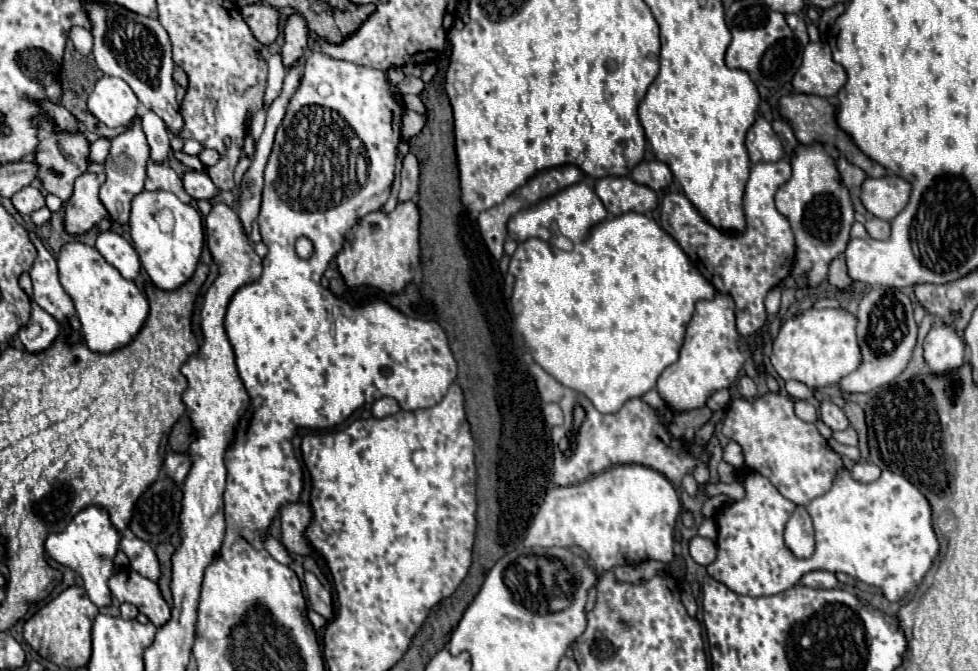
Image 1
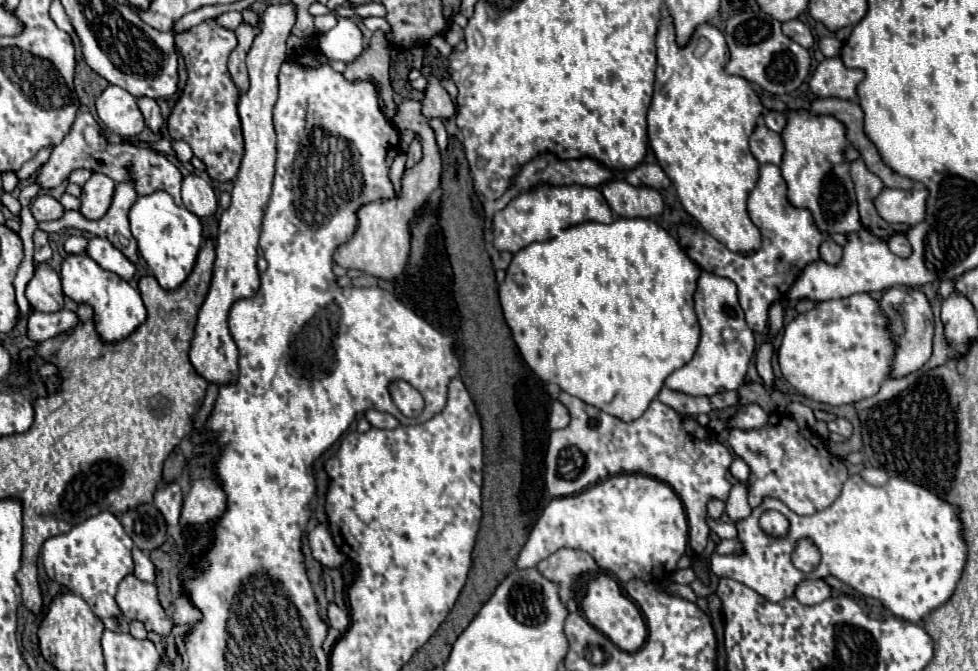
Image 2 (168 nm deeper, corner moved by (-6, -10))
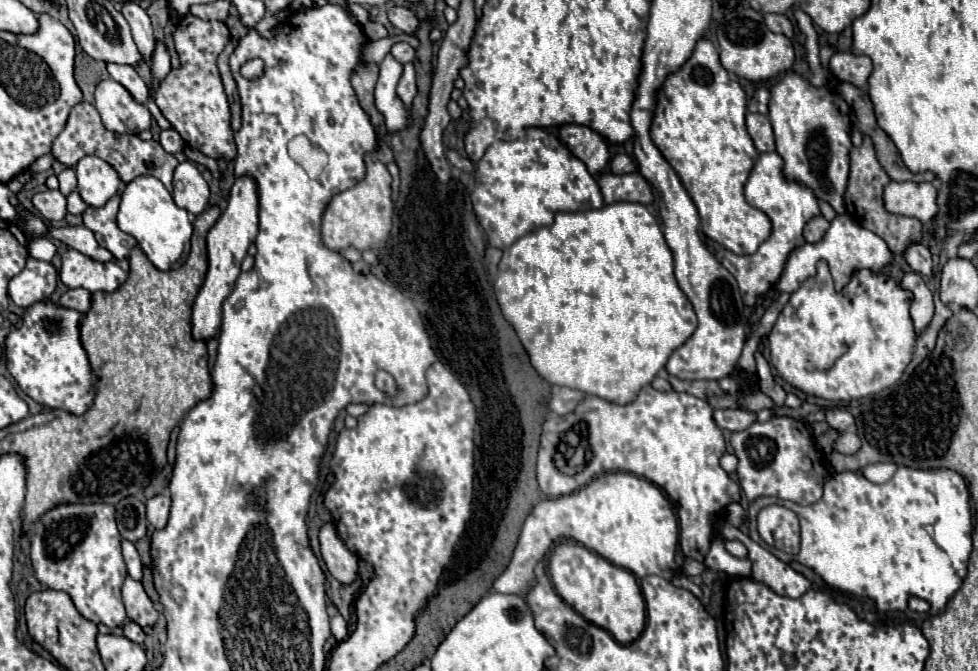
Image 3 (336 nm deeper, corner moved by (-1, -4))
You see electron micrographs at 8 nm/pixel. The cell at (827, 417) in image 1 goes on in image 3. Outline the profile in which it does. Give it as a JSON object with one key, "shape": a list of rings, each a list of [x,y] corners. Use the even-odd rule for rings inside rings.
{"shape":[[[834,408],[834,410],[828,410],[826,412],[826,420],[832,428],[844,432],[848,430],[852,424],[854,424],[854,416],[848,412],[848,410],[840,410],[840,408]]]}

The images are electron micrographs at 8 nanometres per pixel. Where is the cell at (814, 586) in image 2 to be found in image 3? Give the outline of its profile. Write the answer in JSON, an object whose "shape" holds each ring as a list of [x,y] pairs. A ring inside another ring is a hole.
{"shape":[[[726,522],[722,529],[722,537],[725,540],[739,540],[744,543],[748,549],[748,558],[752,562],[752,578],[766,584],[780,596],[800,598],[810,588],[810,582],[802,574],[794,572],[788,564],[784,564],[774,554],[758,546],[758,543],[739,528]]]}

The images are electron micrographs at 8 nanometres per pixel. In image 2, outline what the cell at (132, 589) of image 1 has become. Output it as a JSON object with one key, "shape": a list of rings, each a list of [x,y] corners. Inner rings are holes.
{"shape":[[[133,574],[125,576],[117,590],[117,604],[129,622],[141,620],[147,630],[159,636],[167,636],[171,632],[171,618],[159,604],[155,584],[143,582]]]}

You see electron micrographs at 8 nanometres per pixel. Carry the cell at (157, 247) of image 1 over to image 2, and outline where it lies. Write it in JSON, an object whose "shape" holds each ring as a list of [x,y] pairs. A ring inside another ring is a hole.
{"shape":[[[167,192],[139,196],[129,212],[131,234],[139,244],[139,254],[149,264],[153,276],[163,290],[177,290],[191,274],[203,244],[203,228],[199,218],[183,206],[177,206]]]}

